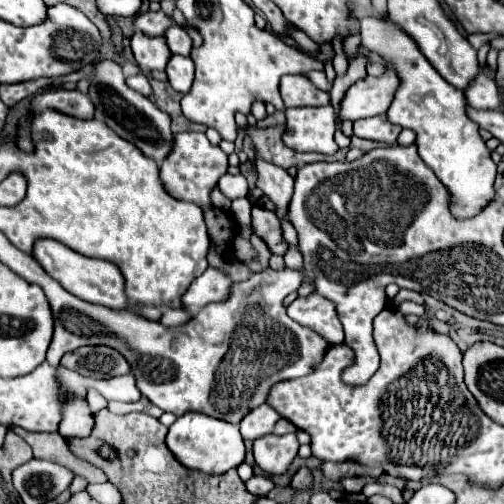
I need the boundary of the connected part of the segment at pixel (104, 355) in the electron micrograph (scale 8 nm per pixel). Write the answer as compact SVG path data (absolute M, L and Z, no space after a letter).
M111 347L75 349L75 351L63 355L61 365L71 371L77 371L85 377L95 377L95 379L119 377L119 375L127 375L131 371L125 357L121 357L121 353L117 353Z

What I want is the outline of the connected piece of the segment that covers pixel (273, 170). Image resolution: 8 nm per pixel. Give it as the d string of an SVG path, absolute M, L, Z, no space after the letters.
M255 151L255 171L257 171L257 187L271 199L277 217L287 221L287 207L293 195L291 175L285 169L263 161L257 155L257 151Z

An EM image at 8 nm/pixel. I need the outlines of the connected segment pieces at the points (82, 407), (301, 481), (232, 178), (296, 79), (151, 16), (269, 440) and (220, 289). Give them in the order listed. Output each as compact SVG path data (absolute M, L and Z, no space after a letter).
M71 401L67 407L65 407L65 419L61 421L61 435L63 437L89 437L91 435L91 429L93 429L95 421L93 421L93 415L89 411L89 405L83 403L83 401Z
M307 467L299 469L295 479L293 479L293 489L307 489L307 487L311 487L311 477L313 475L311 475L311 471Z
M225 173L221 179L219 179L219 187L223 189L223 193L229 197L229 199L235 199L235 197L245 197L249 187L247 187L247 181L243 175L229 175Z
M285 75L279 85L285 107L323 107L329 105L329 93L317 89L303 75Z
M147 11L147 13L135 17L135 29L143 31L143 33L149 33L153 37L163 35L165 29L169 29L171 25L173 25L173 17L165 15L163 11L157 11L157 13Z
M295 433L289 435L265 435L253 443L255 463L267 475L283 475L293 463L299 449L299 441Z
M207 267L207 271L201 277L197 277L187 289L187 293L183 295L183 303L187 305L187 309L199 311L207 303L225 301L225 297L229 297L231 285L233 281L225 271L217 267Z

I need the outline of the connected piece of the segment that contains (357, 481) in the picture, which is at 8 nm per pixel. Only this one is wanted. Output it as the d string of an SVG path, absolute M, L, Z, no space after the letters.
M343 477L341 483L347 493L361 493L363 489L363 477Z

